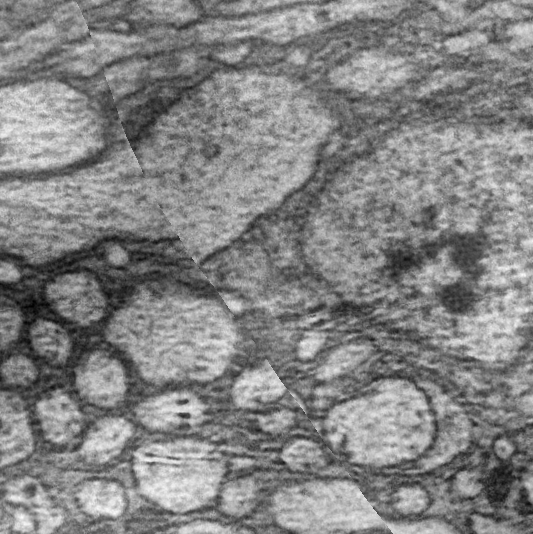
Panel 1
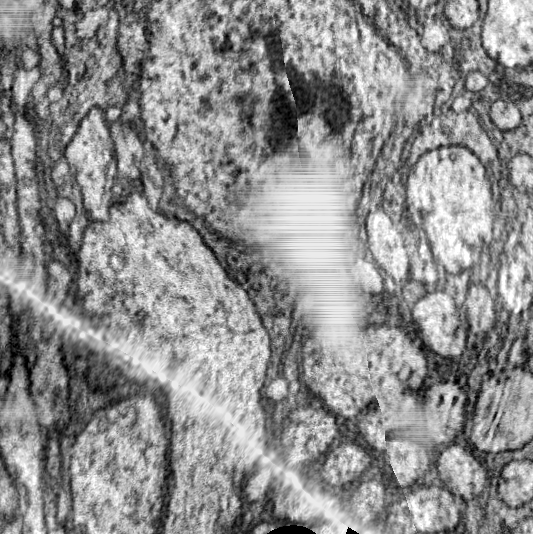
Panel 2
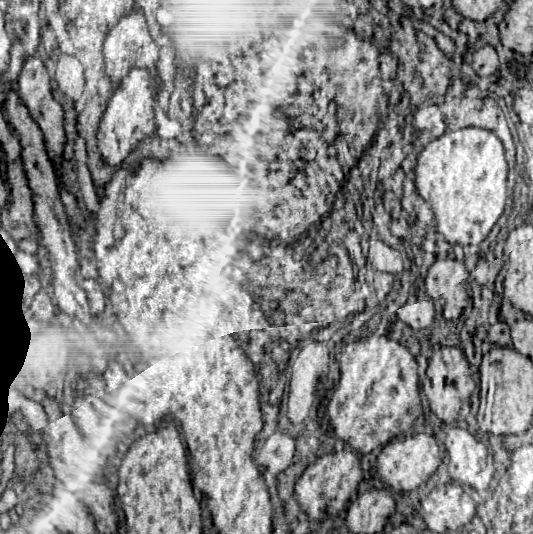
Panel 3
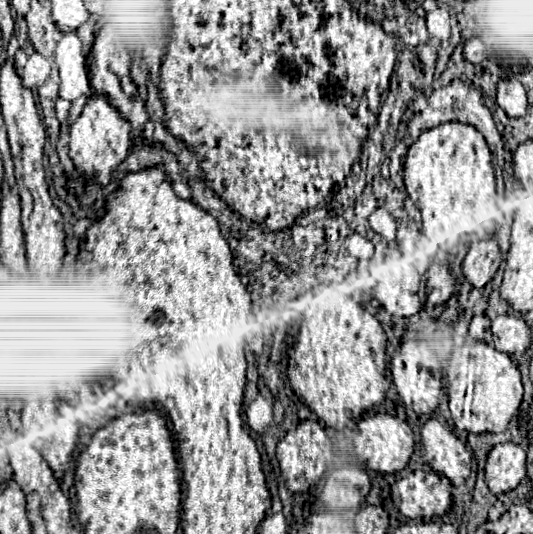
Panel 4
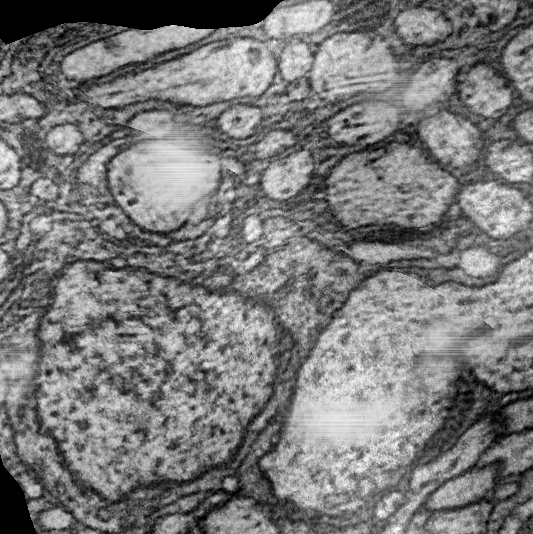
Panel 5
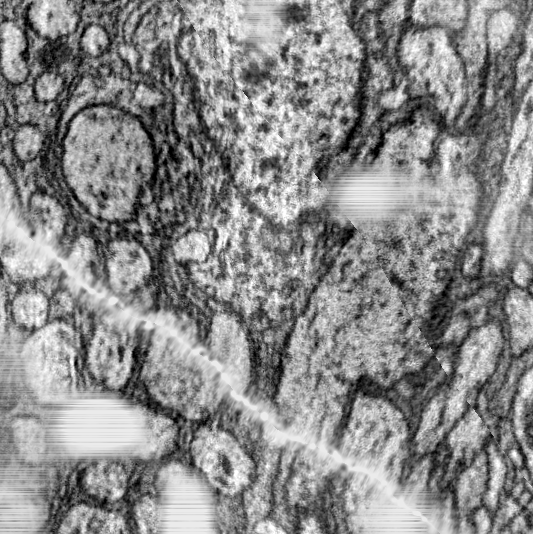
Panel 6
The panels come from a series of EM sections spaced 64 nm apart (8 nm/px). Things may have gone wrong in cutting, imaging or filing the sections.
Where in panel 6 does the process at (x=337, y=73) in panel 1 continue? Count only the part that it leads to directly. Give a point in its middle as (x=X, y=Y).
(x=429, y=55)

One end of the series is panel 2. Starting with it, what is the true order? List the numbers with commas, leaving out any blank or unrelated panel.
2, 1, 4, 5, 3, 6

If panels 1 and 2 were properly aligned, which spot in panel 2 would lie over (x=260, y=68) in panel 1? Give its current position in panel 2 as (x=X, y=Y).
(x=75, y=250)

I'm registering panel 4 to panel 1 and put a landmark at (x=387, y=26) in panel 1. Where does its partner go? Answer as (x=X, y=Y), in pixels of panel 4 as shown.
(x=48, y=138)

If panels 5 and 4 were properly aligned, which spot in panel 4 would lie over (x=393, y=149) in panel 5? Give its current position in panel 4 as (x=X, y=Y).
(x=381, y=384)

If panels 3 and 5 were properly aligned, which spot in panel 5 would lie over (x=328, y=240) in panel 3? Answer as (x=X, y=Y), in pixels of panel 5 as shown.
(x=255, y=284)

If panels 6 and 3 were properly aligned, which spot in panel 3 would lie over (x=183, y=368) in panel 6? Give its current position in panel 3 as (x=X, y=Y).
(x=382, y=398)

